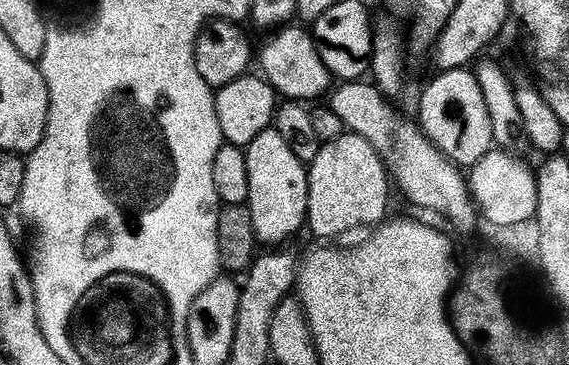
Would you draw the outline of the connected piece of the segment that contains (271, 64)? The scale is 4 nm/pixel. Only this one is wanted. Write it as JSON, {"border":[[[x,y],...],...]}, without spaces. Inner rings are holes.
{"border":[[[287,24],[279,26],[262,42],[262,47],[256,50],[256,66],[261,77],[274,89],[275,95],[286,100],[307,100],[318,98],[327,93],[332,86],[332,75],[320,60],[314,47],[313,33],[305,25]]]}

